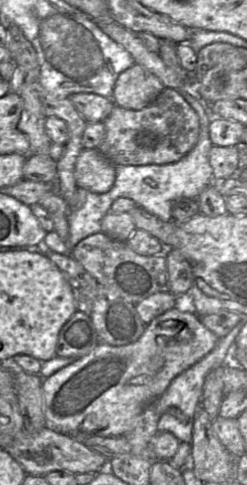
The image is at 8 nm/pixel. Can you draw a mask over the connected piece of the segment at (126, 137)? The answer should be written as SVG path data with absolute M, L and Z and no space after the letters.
M164 90L148 106L130 110L114 105L103 121L105 135L97 150L114 165L170 164L179 161L198 141L199 118L179 90Z

